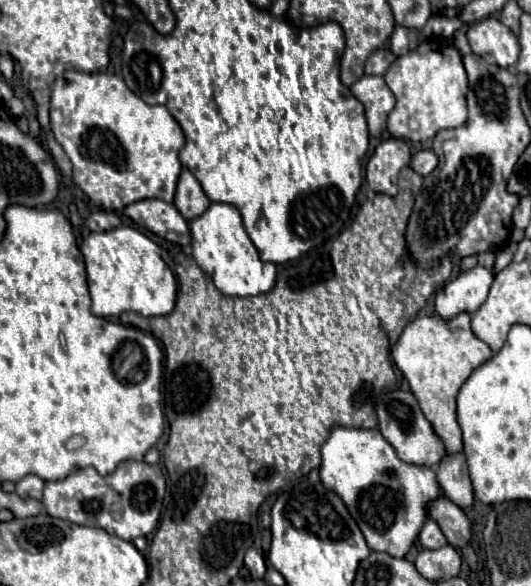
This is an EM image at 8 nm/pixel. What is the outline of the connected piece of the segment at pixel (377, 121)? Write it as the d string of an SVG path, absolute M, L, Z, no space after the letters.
M363 75L351 85L351 93L365 105L371 137L381 137L387 129L387 115L395 107L395 95L379 75Z

